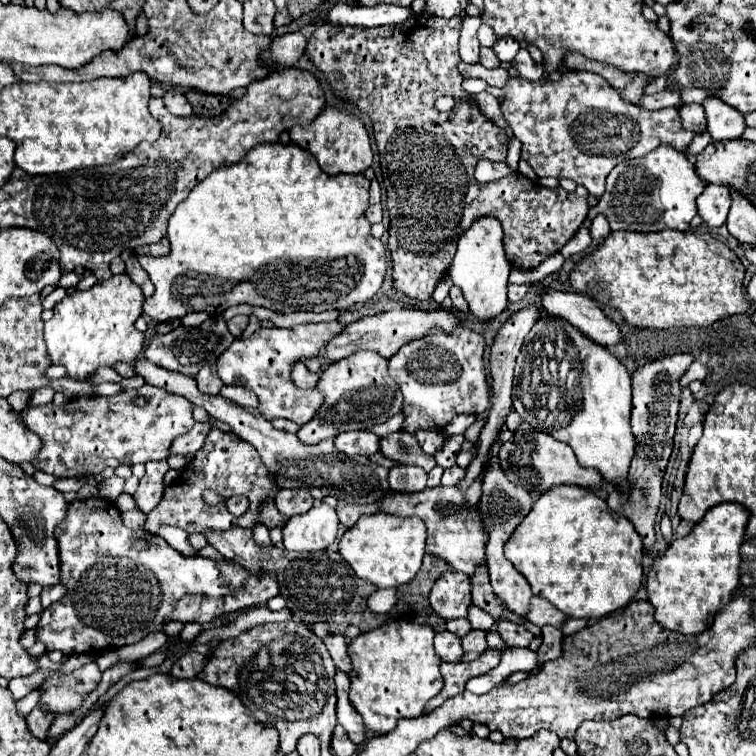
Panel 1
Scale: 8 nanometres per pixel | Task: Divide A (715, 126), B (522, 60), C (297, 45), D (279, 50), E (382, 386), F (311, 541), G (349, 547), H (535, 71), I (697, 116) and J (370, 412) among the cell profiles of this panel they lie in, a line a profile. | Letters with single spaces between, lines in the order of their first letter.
A
B H
C D
E J
F
G
I

